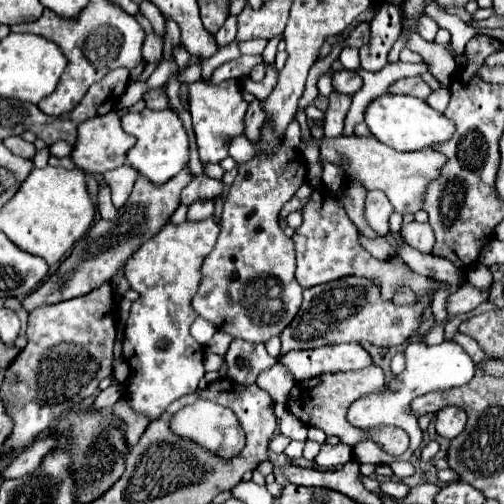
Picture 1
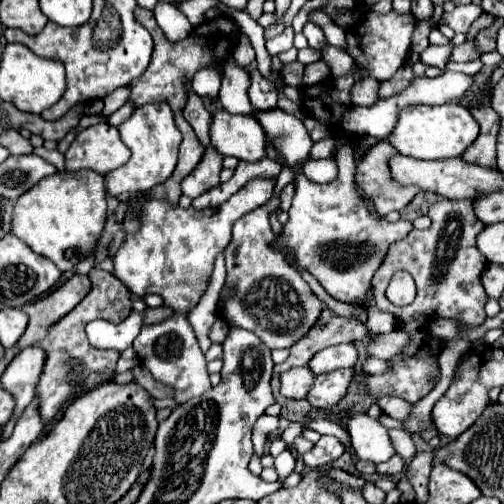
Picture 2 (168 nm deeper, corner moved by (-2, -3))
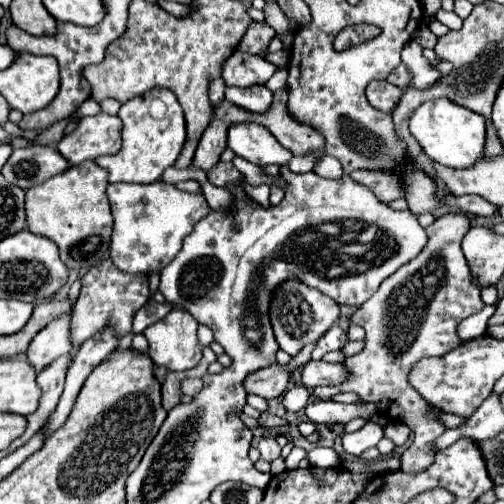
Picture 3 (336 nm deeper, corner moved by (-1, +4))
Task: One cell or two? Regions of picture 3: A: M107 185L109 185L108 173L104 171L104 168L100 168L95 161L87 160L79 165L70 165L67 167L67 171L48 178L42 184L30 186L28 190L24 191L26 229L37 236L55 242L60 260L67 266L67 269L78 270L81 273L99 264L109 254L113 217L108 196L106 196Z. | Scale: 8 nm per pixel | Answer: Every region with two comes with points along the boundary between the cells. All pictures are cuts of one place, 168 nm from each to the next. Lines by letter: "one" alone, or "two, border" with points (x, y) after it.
A: one

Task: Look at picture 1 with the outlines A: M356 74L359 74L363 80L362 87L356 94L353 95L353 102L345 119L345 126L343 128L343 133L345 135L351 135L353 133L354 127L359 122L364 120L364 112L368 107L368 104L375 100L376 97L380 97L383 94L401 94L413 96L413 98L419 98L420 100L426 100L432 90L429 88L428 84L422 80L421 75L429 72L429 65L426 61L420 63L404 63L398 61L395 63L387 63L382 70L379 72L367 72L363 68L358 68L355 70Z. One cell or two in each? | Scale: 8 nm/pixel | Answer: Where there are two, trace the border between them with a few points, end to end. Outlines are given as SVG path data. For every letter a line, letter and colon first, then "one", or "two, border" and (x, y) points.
A: two, border (420, 76), (401, 77), (386, 90), (387, 92)

